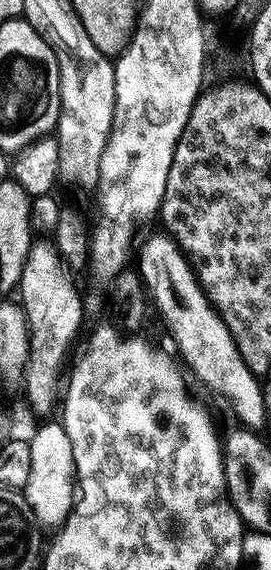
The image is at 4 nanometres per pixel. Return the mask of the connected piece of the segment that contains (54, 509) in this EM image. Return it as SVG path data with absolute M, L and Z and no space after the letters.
M45 422L41 429L38 430L34 436L31 436L29 440L29 449L31 450L31 478L27 478L27 486L23 489L25 494L25 501L28 502L30 509L35 513L36 519L37 516L45 524L53 524L52 526L57 526L64 521L65 517L69 514L69 509L73 507L73 502L75 499L75 469L73 466L73 451L71 450L71 438L67 438L67 430L65 429L64 423L56 422L57 424L47 424L51 422Z

